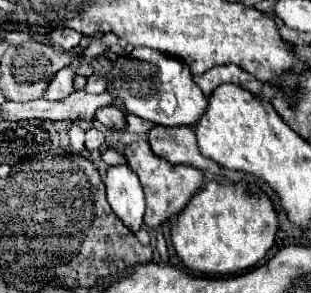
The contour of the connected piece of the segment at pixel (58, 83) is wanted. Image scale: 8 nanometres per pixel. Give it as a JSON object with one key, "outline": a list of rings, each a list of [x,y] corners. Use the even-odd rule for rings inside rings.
{"outline":[[[61,68],[49,82],[47,90],[45,90],[45,98],[47,100],[61,100],[65,96],[69,96],[73,92],[73,78],[75,78],[75,72],[73,68]]]}

